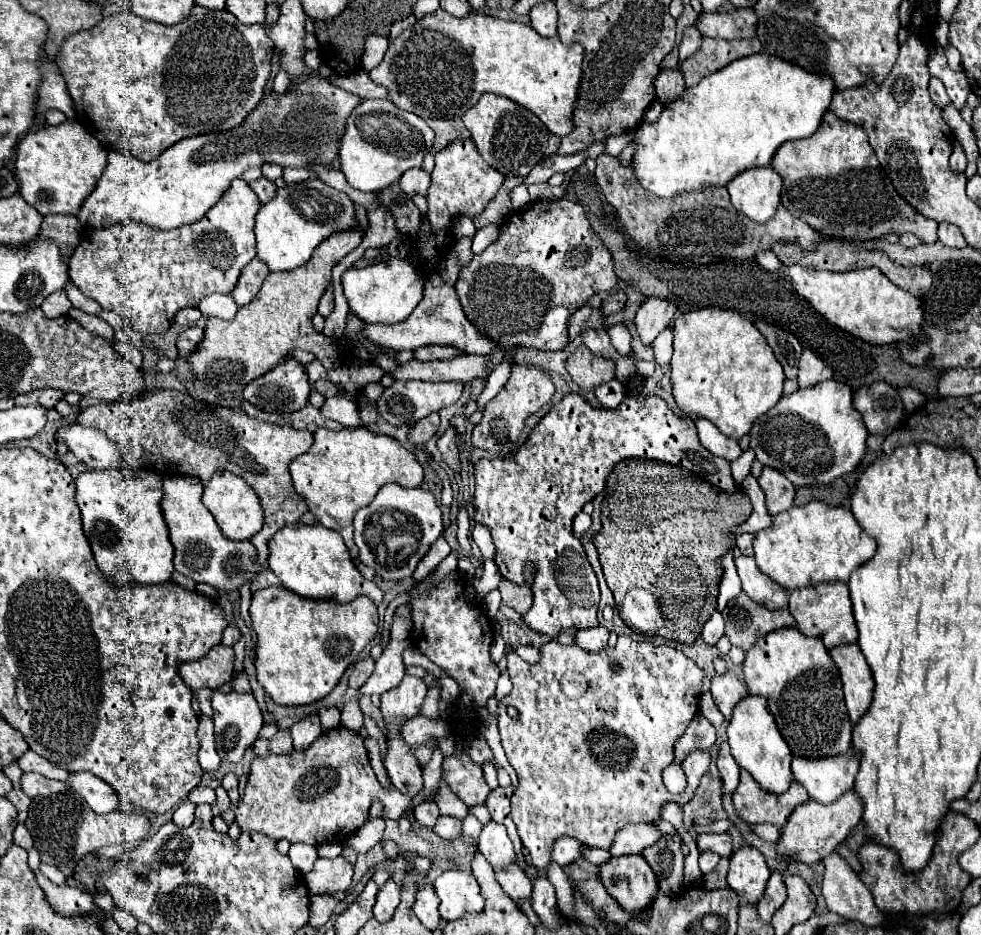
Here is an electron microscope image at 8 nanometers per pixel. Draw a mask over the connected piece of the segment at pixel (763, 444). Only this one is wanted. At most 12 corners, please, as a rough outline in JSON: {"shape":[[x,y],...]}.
{"shape":[[852,388],[782,396],[750,430],[794,486],[852,472],[868,430]]}

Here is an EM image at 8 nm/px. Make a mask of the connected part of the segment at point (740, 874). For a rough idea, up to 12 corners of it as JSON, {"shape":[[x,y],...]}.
{"shape":[[742,846],[732,854],[728,886],[756,904],[770,868],[762,852]]}

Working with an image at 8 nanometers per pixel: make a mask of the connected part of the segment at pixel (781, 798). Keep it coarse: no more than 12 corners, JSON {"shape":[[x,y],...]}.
{"shape":[[746,770],[734,808],[746,824],[784,826],[808,792],[792,782],[784,794],[766,794]]}

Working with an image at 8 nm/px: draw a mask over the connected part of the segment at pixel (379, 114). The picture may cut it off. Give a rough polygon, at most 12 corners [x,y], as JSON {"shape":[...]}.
{"shape":[[362,100],[340,170],[376,192],[420,168],[434,132],[390,100]]}

